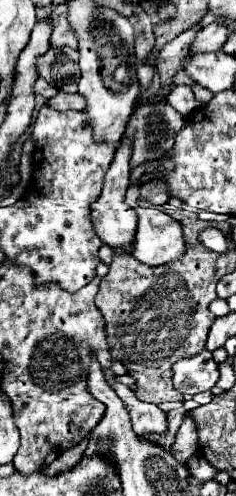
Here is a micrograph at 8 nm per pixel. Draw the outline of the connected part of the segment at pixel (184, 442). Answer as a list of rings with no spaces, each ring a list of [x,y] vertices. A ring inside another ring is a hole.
[[[187,413],[183,417],[183,423],[175,435],[175,443],[173,443],[173,457],[179,461],[179,463],[185,463],[191,455],[195,455],[199,449],[197,445],[197,427],[195,427],[195,421],[193,421],[193,415]]]

